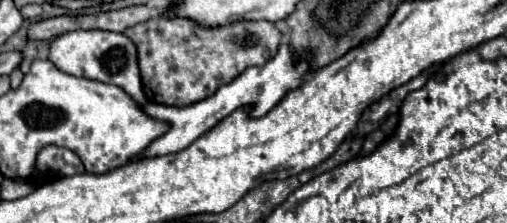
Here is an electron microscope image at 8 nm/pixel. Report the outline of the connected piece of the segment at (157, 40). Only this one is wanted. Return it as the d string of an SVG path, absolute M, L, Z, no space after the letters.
M174 16L174 18L152 18L148 22L140 22L124 32L138 48L138 64L140 64L140 76L142 86L146 84L146 96L150 102L168 104L168 106L188 106L192 102L198 102L202 98L208 98L214 94L220 86L232 82L238 74L242 74L250 66L264 66L280 46L280 30L274 22L266 20L238 20L224 26L202 26L194 22L192 18Z

